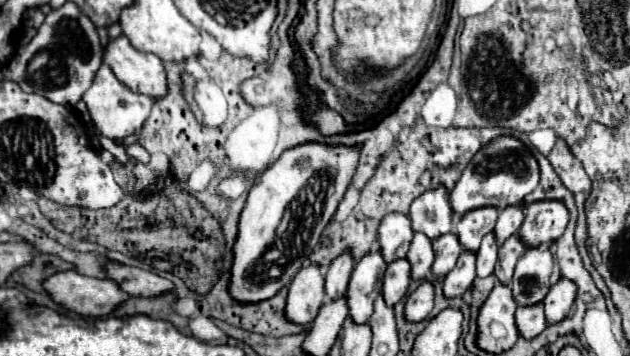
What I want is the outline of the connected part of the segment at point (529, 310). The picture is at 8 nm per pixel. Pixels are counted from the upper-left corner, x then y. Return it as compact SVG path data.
M536 303L536 307L518 307L516 311L516 325L522 337L532 339L540 335L546 327L548 321L544 319L544 303Z

